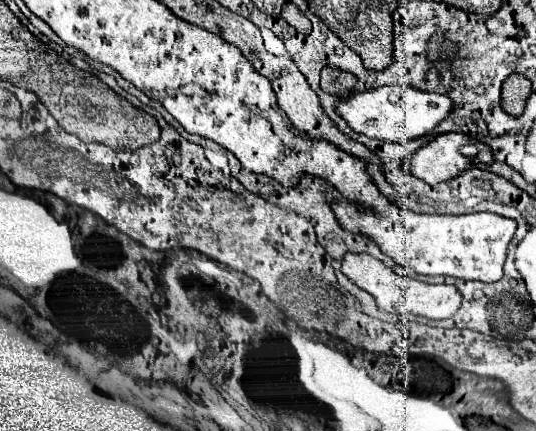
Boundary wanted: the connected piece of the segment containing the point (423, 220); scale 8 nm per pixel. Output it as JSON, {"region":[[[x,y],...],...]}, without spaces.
{"region":[[[395,206],[395,238],[373,238],[397,264],[409,266],[419,274],[455,276],[461,280],[497,282],[503,276],[507,246],[513,240],[517,222],[491,212],[465,216],[415,214]]]}

